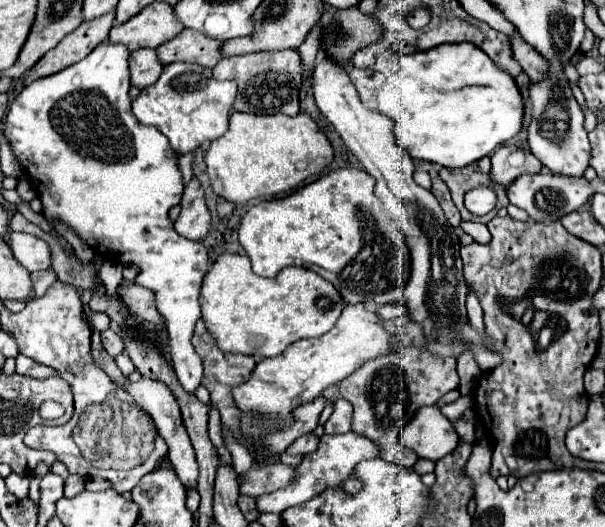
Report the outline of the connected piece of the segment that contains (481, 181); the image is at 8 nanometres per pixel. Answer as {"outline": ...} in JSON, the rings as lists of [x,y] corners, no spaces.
{"outline":[[[483,157],[479,161],[475,161],[473,165],[465,165],[461,169],[441,169],[439,175],[441,179],[447,183],[451,195],[453,195],[453,203],[457,205],[463,221],[477,221],[477,223],[487,223],[491,221],[495,215],[483,215],[483,217],[477,217],[473,213],[469,213],[467,209],[463,209],[463,197],[467,191],[479,187],[479,185],[485,185],[485,187],[491,187],[489,183],[489,169],[491,169],[491,163],[489,163],[489,157]]]}

